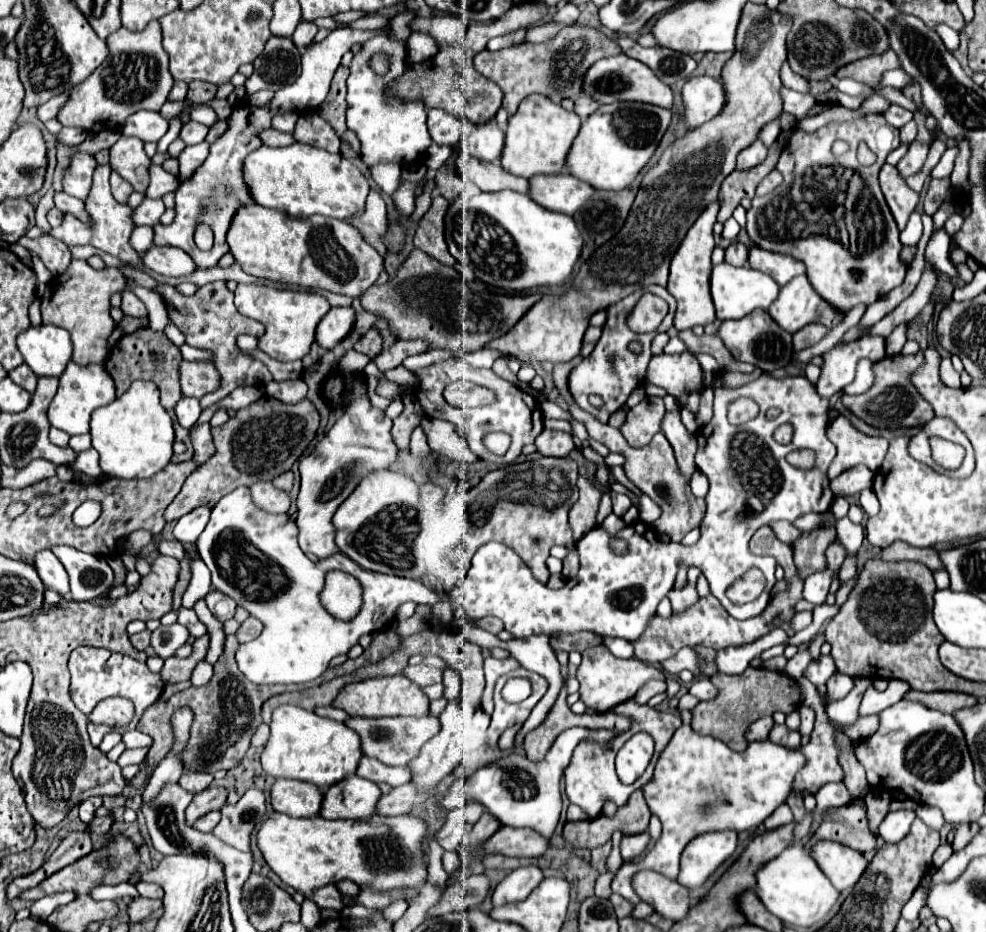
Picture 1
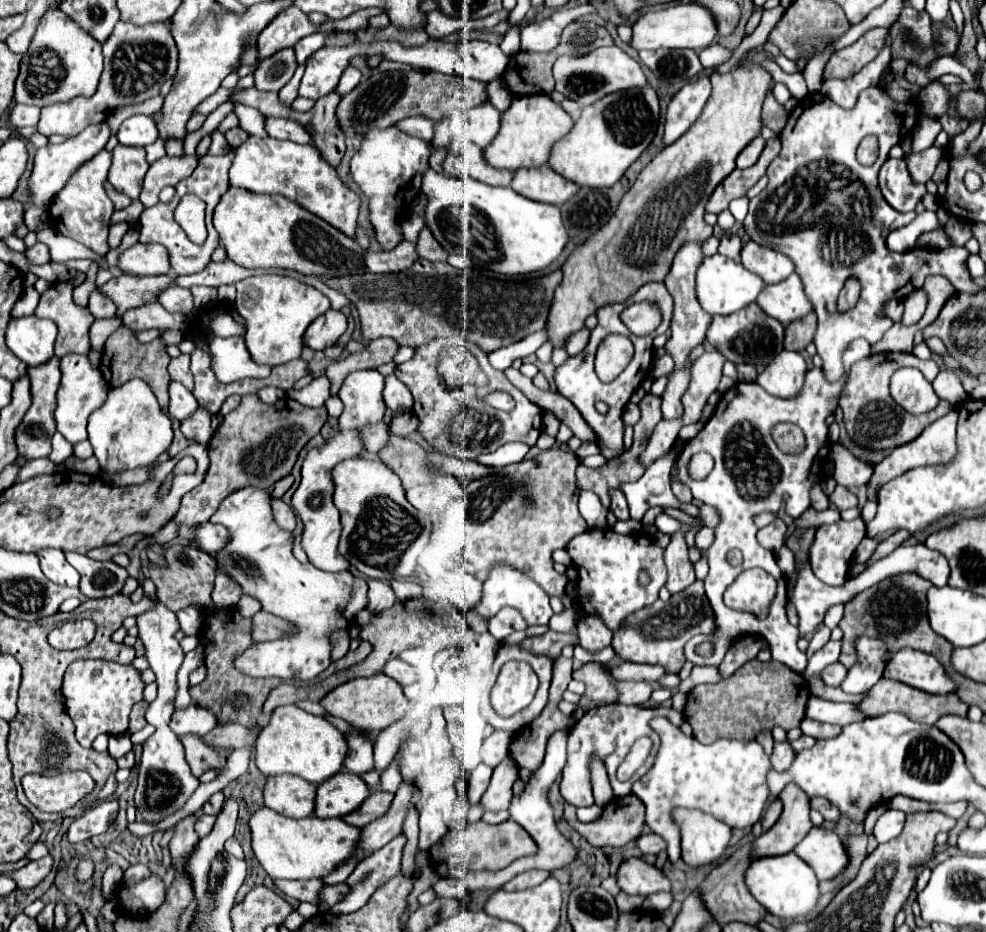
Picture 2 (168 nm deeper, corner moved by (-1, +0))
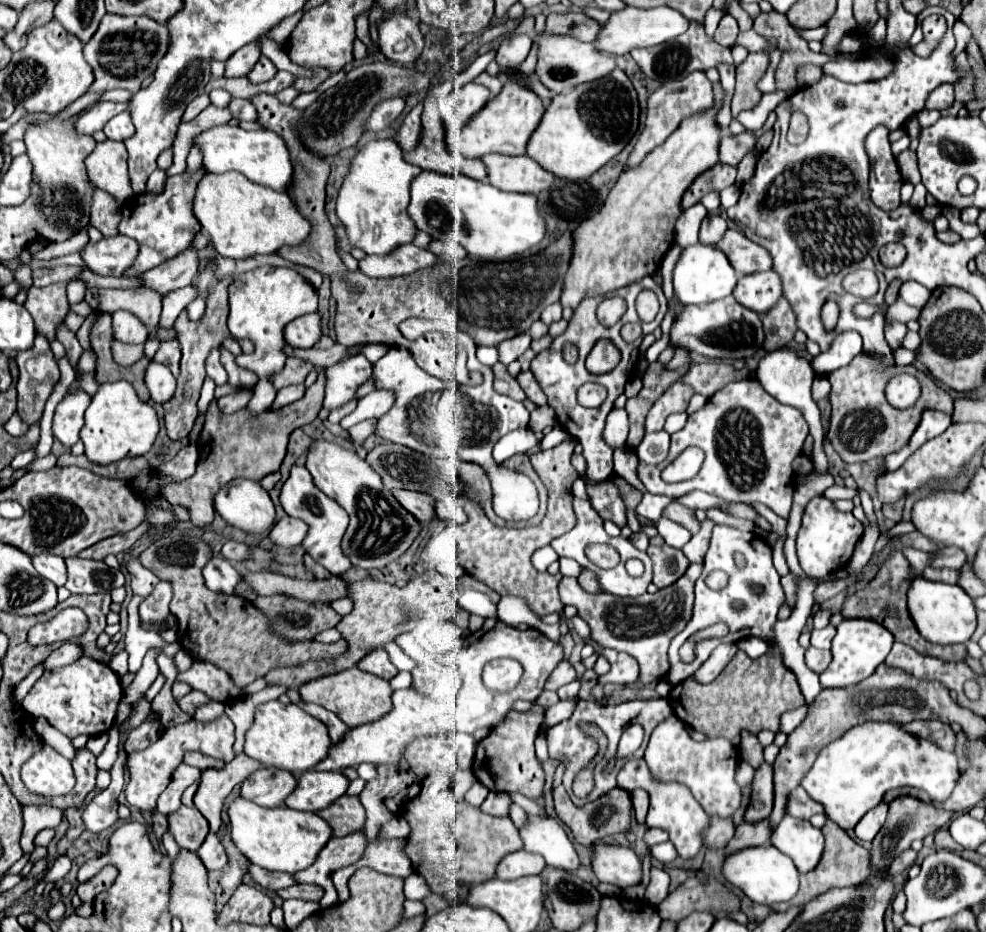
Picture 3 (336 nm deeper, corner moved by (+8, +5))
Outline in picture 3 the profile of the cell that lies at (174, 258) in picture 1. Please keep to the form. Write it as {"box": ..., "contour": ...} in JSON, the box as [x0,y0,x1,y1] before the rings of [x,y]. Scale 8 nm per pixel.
{"box":[82,235,138,275],"contour":[[[126,235],[104,237],[94,245],[86,245],[82,259],[98,275],[124,275],[138,257],[138,243]]]}

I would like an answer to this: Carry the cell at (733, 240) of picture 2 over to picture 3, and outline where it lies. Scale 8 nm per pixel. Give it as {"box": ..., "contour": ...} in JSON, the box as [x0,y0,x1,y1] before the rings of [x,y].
{"box":[700,213,728,245],"contour":[[[718,213],[708,215],[700,227],[700,243],[702,245],[716,245],[724,237],[726,229],[728,229],[728,223],[722,215],[718,215]]]}

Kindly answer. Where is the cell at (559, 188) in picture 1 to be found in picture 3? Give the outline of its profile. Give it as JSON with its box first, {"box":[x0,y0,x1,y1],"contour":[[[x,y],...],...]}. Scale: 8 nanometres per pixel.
{"box":[482,157,554,195],"contour":[[[482,157],[488,169],[488,181],[502,191],[538,195],[554,183],[554,175],[542,169],[534,159],[520,157]]]}

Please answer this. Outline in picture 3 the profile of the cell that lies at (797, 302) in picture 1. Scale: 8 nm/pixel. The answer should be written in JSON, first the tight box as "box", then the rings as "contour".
{"box":[732,271,782,315],"contour":[[[776,271],[744,275],[738,279],[732,295],[740,301],[740,305],[746,305],[748,309],[764,315],[782,297],[782,279]]]}

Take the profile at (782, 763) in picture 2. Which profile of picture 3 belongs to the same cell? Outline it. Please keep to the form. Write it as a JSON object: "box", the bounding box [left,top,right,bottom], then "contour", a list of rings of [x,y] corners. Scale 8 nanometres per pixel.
{"box":[746,763,774,823],"contour":[[[762,763],[756,769],[754,785],[752,785],[752,801],[746,809],[746,821],[756,823],[770,815],[774,801],[774,789],[772,789],[772,763]]]}

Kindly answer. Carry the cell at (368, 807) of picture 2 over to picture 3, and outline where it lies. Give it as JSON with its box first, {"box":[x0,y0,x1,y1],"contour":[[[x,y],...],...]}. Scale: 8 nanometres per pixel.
{"box":[318,795,366,837],"contour":[[[342,795],[338,801],[334,801],[334,805],[318,811],[318,815],[330,823],[334,837],[354,833],[354,831],[362,829],[364,821],[366,821],[360,799],[352,797],[352,795]]]}

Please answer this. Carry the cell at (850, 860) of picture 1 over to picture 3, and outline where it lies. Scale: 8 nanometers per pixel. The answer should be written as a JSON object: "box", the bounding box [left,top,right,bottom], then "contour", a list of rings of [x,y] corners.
{"box":[770,815,824,873],"contour":[[[786,815],[770,837],[772,845],[794,859],[800,873],[812,871],[824,853],[824,835],[804,819]]]}

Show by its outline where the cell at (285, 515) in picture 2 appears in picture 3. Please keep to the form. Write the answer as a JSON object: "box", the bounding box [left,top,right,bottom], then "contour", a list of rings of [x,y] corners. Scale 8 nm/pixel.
{"box":[270,517,306,547],"contour":[[[282,517],[270,531],[270,541],[282,547],[296,547],[306,535],[306,523],[294,517]]]}

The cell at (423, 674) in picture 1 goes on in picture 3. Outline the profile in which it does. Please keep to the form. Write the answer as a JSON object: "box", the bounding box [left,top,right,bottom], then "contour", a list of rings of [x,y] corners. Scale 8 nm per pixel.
{"box":[358,649,398,679],"contour":[[[376,649],[374,653],[370,653],[370,657],[364,657],[358,663],[358,669],[368,671],[372,675],[378,675],[382,679],[392,679],[398,673],[398,669],[394,667],[394,663],[390,661],[390,657],[384,649]]]}

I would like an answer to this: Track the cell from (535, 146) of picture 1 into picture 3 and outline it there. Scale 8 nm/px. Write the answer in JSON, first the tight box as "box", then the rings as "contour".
{"box":[446,81,546,159],"contour":[[[506,81],[500,95],[496,95],[490,101],[490,105],[486,105],[486,109],[482,109],[482,113],[478,113],[478,117],[474,117],[474,121],[470,121],[470,125],[464,125],[460,135],[458,135],[458,131],[452,131],[446,127],[448,147],[460,149],[460,153],[468,159],[480,159],[488,153],[526,155],[528,139],[540,125],[544,111],[546,111],[546,107],[542,105],[540,97],[534,91],[524,89],[512,81]]]}

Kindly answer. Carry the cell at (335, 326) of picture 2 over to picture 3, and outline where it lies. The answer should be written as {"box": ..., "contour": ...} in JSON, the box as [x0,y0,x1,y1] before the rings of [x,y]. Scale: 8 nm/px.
{"box":[284,311,322,349],"contour":[[[318,311],[290,321],[284,329],[286,343],[294,349],[310,349],[322,337],[322,315]]]}

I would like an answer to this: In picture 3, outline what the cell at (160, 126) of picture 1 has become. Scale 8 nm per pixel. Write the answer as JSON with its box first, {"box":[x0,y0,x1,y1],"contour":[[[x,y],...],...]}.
{"box":[104,111,136,141],"contour":[[[122,111],[116,117],[112,117],[104,127],[106,137],[112,139],[112,141],[126,141],[126,139],[130,139],[134,135],[134,131],[136,129],[134,129],[132,117],[130,117],[128,111]]]}

